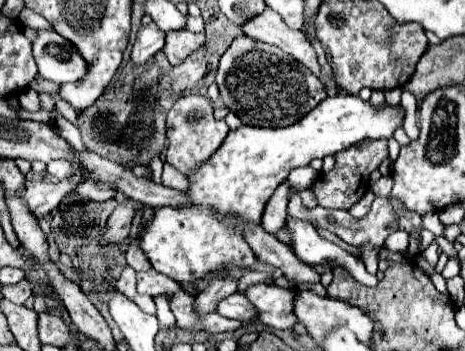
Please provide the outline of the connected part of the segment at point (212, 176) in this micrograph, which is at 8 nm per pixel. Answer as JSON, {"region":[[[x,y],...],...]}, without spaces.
{"region":[[[338,93],[336,97],[318,103],[302,121],[290,127],[262,129],[242,125],[236,131],[230,131],[214,157],[200,165],[190,177],[186,195],[190,197],[192,207],[156,207],[154,221],[142,235],[142,251],[158,273],[178,281],[188,293],[196,293],[192,281],[208,271],[220,269],[224,263],[250,267],[254,265],[256,255],[250,251],[240,231],[218,221],[220,215],[236,213],[260,223],[266,201],[292,169],[306,167],[316,157],[324,159],[326,155],[336,155],[366,139],[390,139],[402,123],[404,109],[400,105],[384,103],[382,107],[374,107],[358,95]]]}

